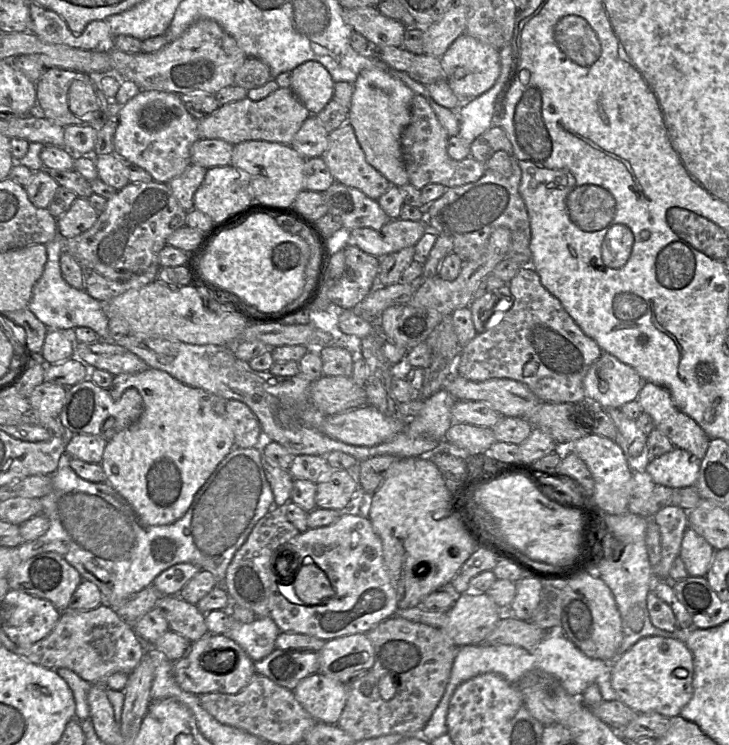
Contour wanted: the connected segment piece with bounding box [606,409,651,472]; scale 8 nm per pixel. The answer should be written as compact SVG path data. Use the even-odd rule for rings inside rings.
M620 409L606 410L617 428L615 438L632 472L645 472L651 460L647 437L636 425L635 420L627 418Z

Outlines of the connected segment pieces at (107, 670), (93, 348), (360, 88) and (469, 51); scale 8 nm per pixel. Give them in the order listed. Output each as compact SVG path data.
M102 603L91 610L65 609L52 631L31 646L17 646L15 649L22 658L42 667L57 670L68 668L90 683L104 683L105 679L117 672L130 674L145 656L143 643L134 627L122 618L108 604Z
M113 341L75 342L75 356L90 369L106 370L113 376L138 373L150 368L137 355Z
M380 68L362 70L353 87L347 122L354 129L367 162L391 185L403 186L409 183L403 160L401 137L411 122L412 101L416 93L400 79Z
M466 33L451 44L440 61L448 85L462 102L477 98L491 89L501 72L500 50Z

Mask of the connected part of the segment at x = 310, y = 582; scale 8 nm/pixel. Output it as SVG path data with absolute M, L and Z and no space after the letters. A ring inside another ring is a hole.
M316 564L299 568L292 585L303 605L324 604L333 596L333 588L327 575Z

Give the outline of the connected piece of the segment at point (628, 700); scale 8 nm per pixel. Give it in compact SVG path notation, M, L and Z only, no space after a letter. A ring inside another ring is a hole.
M661 636L638 640L611 662L611 686L618 700L637 713L658 713L671 718L680 715L693 696L693 655L682 641Z

